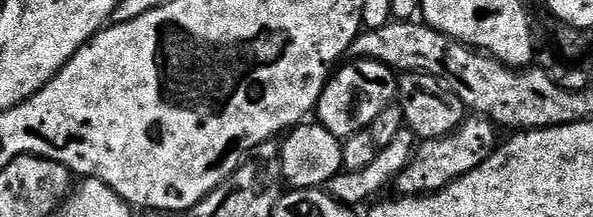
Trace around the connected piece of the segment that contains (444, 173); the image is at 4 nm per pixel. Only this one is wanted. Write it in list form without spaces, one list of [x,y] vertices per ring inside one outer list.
[[[476,113],[470,114],[450,133],[438,139],[423,139],[416,144],[411,161],[395,180],[396,194],[401,197],[410,195],[434,195],[459,177],[479,169],[483,161],[493,156],[499,146],[499,128],[492,119]]]

